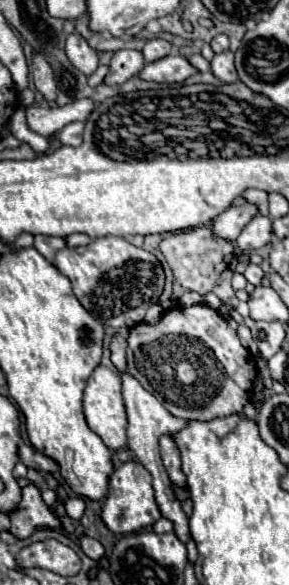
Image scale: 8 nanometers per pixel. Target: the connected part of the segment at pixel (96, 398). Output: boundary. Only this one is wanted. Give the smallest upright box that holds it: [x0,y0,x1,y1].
[84,366,126,450]

